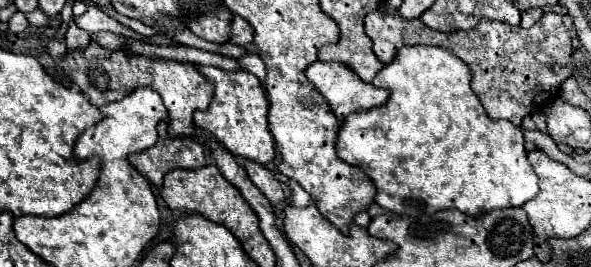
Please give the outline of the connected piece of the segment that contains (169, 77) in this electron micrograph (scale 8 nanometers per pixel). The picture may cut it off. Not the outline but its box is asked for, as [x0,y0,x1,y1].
[60,40,214,136]

